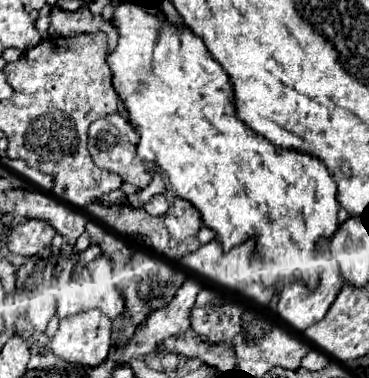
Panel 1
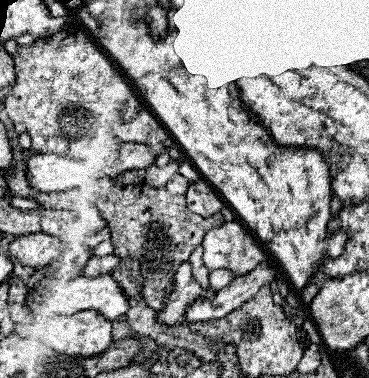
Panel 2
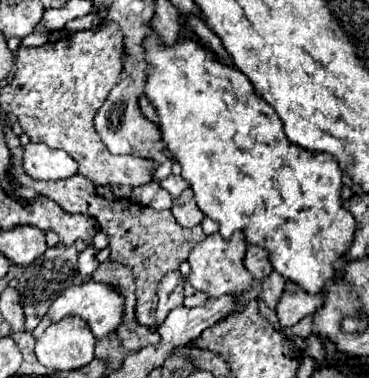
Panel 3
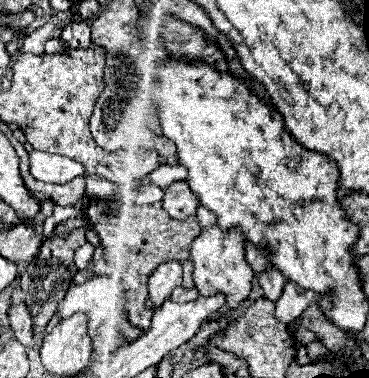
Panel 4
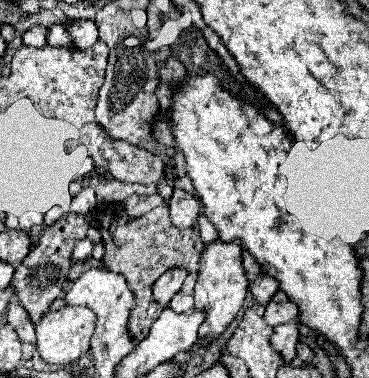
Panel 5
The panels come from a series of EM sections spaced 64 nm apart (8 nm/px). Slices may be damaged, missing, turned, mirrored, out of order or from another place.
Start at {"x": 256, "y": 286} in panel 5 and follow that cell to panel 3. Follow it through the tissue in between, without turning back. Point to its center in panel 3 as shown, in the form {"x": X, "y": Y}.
{"x": 273, "y": 287}

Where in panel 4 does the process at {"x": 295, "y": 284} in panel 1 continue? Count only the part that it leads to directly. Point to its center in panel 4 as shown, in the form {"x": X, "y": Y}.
{"x": 294, "y": 301}

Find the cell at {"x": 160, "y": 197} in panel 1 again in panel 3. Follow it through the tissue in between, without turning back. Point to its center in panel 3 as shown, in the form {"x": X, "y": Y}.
{"x": 163, "y": 201}

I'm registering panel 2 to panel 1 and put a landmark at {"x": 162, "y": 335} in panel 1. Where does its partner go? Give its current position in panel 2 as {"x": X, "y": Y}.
{"x": 160, "y": 336}

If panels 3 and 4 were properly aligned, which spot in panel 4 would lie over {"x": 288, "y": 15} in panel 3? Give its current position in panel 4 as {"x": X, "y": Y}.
{"x": 292, "y": 7}

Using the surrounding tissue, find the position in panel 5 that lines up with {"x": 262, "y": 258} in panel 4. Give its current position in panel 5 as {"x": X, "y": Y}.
{"x": 261, "y": 265}

